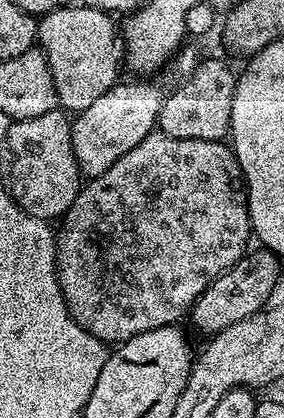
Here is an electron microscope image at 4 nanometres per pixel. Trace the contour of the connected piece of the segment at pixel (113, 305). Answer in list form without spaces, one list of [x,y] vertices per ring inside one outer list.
[[[154,130],[134,150],[122,154],[110,170],[100,176],[91,177],[81,187],[74,198],[70,210],[59,221],[56,238],[56,277],[60,290],[68,307],[68,313],[74,322],[84,331],[94,334],[94,338],[104,341],[109,346],[124,343],[146,330],[158,330],[158,326],[176,324],[180,319],[189,315],[192,303],[195,302],[202,290],[210,286],[215,276],[221,276],[230,266],[234,266],[249,251],[248,236],[253,235],[252,219],[248,213],[248,190],[244,186],[244,175],[238,166],[236,153],[227,143],[218,140],[179,140],[170,138],[164,132]]]

